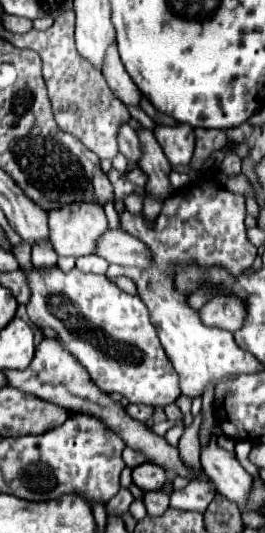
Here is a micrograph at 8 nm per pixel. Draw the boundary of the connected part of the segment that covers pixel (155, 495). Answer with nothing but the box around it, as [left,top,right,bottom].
[144,491,168,517]

